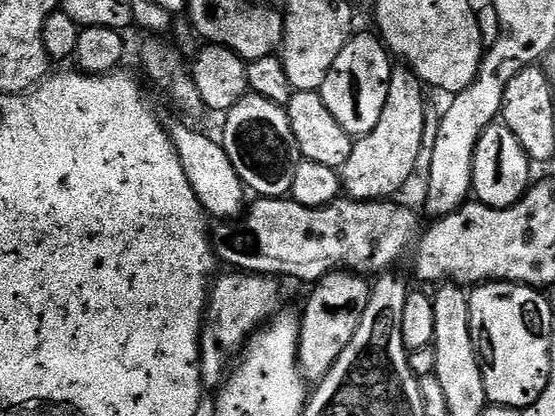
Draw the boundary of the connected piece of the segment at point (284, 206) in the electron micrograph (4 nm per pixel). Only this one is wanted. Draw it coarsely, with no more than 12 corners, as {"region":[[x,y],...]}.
{"region":[[392,199],[253,200],[211,230],[236,271],[379,275],[420,221]]}

